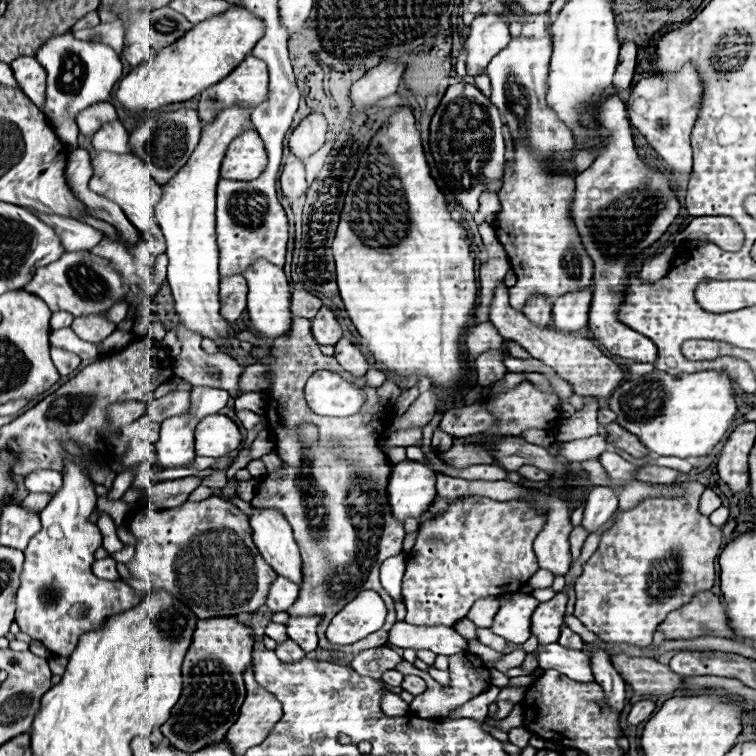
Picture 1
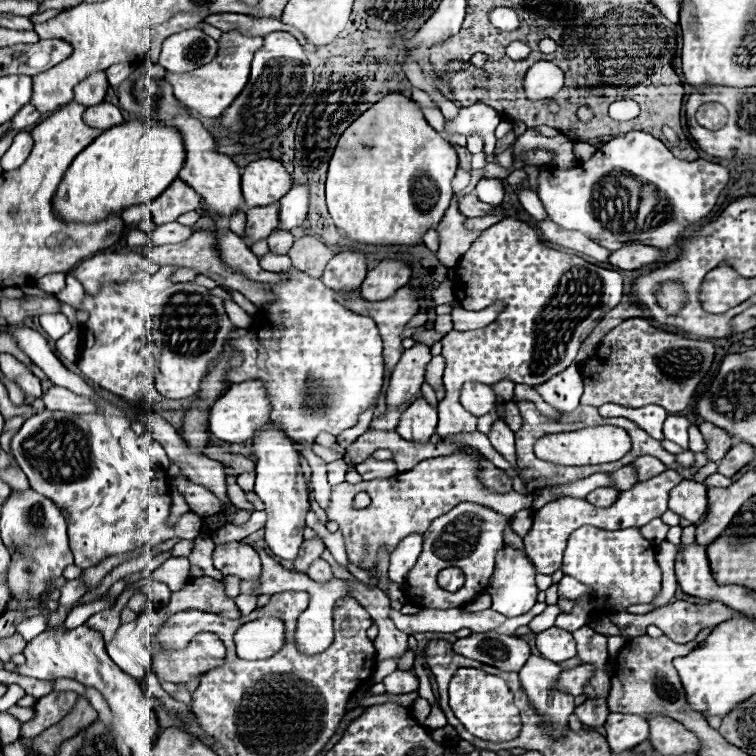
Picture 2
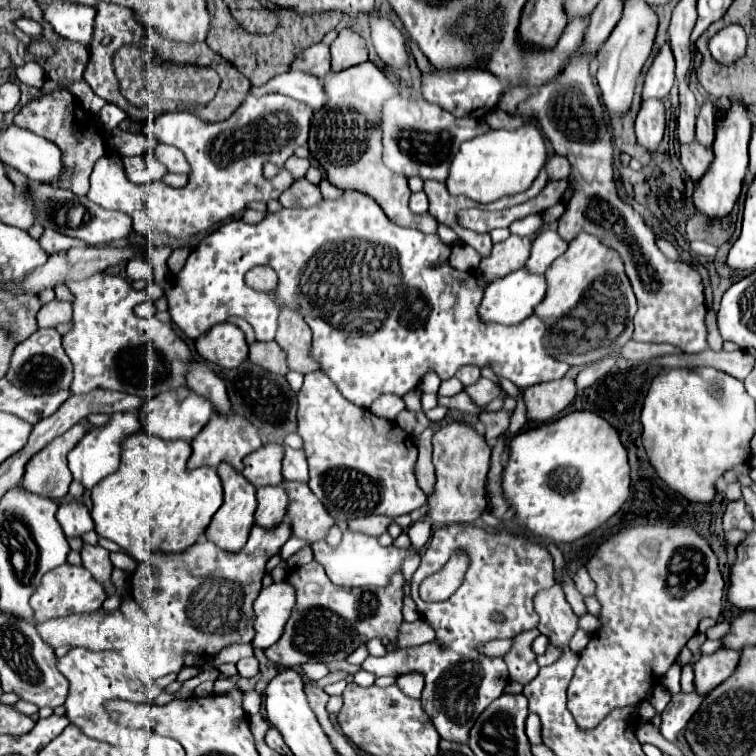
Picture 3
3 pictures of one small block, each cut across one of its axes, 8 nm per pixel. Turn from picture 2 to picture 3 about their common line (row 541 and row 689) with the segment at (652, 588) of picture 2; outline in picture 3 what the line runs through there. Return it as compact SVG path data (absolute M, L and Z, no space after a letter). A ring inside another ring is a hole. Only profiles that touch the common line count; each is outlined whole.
M634 526L634 528L626 528L618 534L614 534L610 540L606 540L596 554L588 560L586 564L590 578L596 582L596 598L602 604L602 612L600 612L600 620L602 620L602 628L596 630L596 636L590 638L588 646L580 652L580 662L576 666L574 677L568 688L568 710L572 712L576 724L584 730L588 728L596 728L596 724L600 724L604 720L604 716L608 716L614 708L622 708L622 706L632 706L632 704L640 704L648 690L656 684L660 684L664 672L676 662L680 650L686 646L686 642L698 632L698 622L706 616L710 618L718 618L720 610L722 610L722 594L724 594L724 580L722 574L718 570L718 560L716 554L712 552L712 548L708 546L708 542L696 534L696 530L688 528L688 526Z

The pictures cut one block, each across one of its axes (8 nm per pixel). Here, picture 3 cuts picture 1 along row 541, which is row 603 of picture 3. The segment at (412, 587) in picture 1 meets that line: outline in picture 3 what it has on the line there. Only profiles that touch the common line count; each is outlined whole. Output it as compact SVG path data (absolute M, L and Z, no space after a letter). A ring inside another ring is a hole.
M450 524L438 528L430 540L430 546L422 554L418 570L412 576L414 602L420 616L436 630L436 640L422 646L388 652L382 658L368 656L362 662L362 668L374 676L422 672L426 680L422 694L424 712L430 716L442 738L466 742L474 720L484 712L484 708L488 708L492 700L502 694L510 682L504 658L486 656L478 648L490 640L514 638L524 630L532 630L538 624L534 596L540 590L552 588L554 584L552 556L544 546L508 532L488 534L486 530L470 524ZM456 550L464 550L470 560L462 586L446 602L422 602L418 596L420 582L432 572L438 572L450 560L450 556L456 554ZM492 614L502 614L504 620L496 622Z

